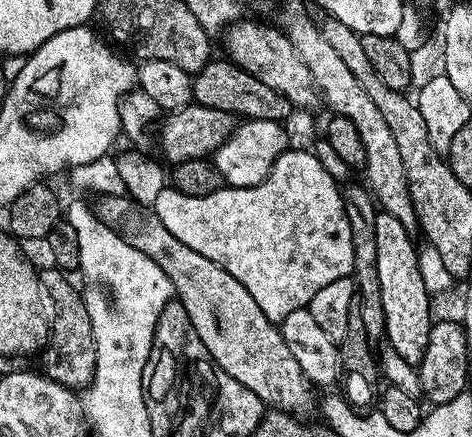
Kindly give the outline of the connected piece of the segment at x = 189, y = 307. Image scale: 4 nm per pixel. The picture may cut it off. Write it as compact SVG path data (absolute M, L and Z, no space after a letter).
M121 194L101 195L94 204L94 211L97 218L104 223L115 234L144 256L160 265L161 271L170 279L173 284L175 297L188 314L196 334L200 337L200 342L204 348L208 349L208 354L212 356L214 365L232 376L237 383L244 385L249 391L255 392L258 399L265 405L272 408L279 408L295 416L308 416L313 408L316 408L316 398L312 394L313 389L308 381L300 364L288 349L288 344L283 340L281 329L268 320L259 304L253 299L244 284L236 276L232 276L224 268L220 268L214 260L209 260L200 252L195 252L186 244L176 239L168 228L164 227L164 222L151 207L143 206L131 197Z

